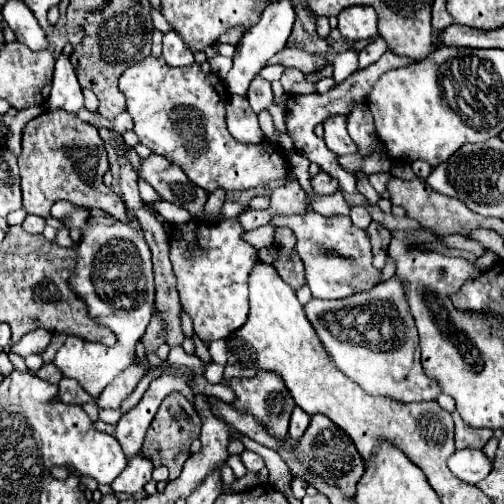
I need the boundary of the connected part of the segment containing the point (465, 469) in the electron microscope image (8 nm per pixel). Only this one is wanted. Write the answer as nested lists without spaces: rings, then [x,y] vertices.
[[[466,448],[466,450],[456,450],[450,458],[448,458],[448,468],[450,472],[454,472],[454,476],[458,476],[462,482],[468,484],[478,484],[480,480],[484,480],[490,470],[492,470],[492,460],[476,448]]]

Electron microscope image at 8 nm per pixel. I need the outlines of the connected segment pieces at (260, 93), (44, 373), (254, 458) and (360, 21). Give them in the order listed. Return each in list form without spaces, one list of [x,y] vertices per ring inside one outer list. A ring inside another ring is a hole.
[[[260,76],[254,78],[252,84],[250,84],[250,90],[248,90],[246,98],[248,98],[250,106],[254,108],[254,112],[260,114],[262,110],[266,110],[272,104],[272,98],[274,98],[270,82],[264,80],[264,78],[260,78]]]
[[[44,363],[36,375],[44,380],[49,381],[52,384],[58,384],[62,379],[62,373],[53,363]]]
[[[244,450],[244,452],[240,454],[240,458],[242,458],[244,466],[246,466],[248,470],[252,470],[252,472],[260,472],[260,470],[264,468],[264,460],[262,460],[262,458],[260,458],[256,452]]]
[[[348,6],[338,14],[338,30],[346,40],[368,40],[378,36],[378,16],[372,6]]]

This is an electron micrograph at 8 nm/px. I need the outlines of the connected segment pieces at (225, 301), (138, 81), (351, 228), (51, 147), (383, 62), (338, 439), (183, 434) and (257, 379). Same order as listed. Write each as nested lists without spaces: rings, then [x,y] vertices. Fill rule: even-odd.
[[[238,218],[218,224],[204,220],[188,220],[184,224],[164,222],[170,234],[173,272],[184,312],[194,324],[194,332],[202,341],[224,340],[248,320],[248,276],[258,260],[258,250],[242,240],[246,232]]]
[[[148,56],[142,62],[130,66],[120,76],[120,90],[128,98],[128,112],[134,118],[134,132],[140,142],[148,146],[154,154],[164,156],[168,162],[182,168],[182,172],[206,192],[214,192],[216,188],[224,190],[250,190],[272,180],[284,180],[290,172],[286,156],[278,144],[260,142],[260,144],[240,144],[234,140],[226,128],[226,110],[224,104],[228,100],[228,90],[224,82],[216,74],[204,74],[198,64],[186,68],[168,66],[166,60]]]
[[[308,212],[304,216],[272,216],[270,224],[288,226],[294,230],[298,238],[296,252],[304,262],[306,280],[314,298],[336,300],[376,286],[380,272],[372,266],[370,238],[366,230],[360,230],[352,224],[350,216],[334,214],[326,218],[322,214]]]
[[[58,108],[58,110],[46,110],[40,116],[36,116],[34,120],[30,120],[22,130],[22,154],[18,156],[18,166],[20,166],[20,178],[22,178],[24,208],[30,214],[48,218],[50,206],[56,200],[68,200],[80,208],[88,208],[88,210],[98,208],[98,210],[112,214],[120,222],[128,222],[124,202],[102,182],[104,172],[110,168],[106,146],[104,146],[102,138],[98,136],[98,130],[92,124],[82,122],[78,116],[72,116],[70,112],[64,112]]]
[[[386,52],[376,64],[368,66],[368,68],[362,68],[358,72],[354,72],[350,78],[346,78],[344,82],[336,84],[332,90],[328,90],[326,94],[308,94],[308,96],[290,96],[286,100],[286,128],[288,128],[288,136],[294,140],[294,146],[296,146],[296,152],[298,154],[304,154],[310,162],[318,164],[324,172],[328,172],[330,176],[334,176],[338,182],[340,182],[340,190],[342,192],[348,192],[348,194],[354,194],[356,192],[356,176],[352,172],[346,172],[344,168],[340,168],[340,164],[336,162],[336,154],[330,152],[324,144],[322,138],[316,138],[314,134],[314,126],[316,124],[322,124],[328,116],[334,116],[334,114],[348,114],[352,110],[352,104],[362,104],[366,102],[368,94],[372,92],[372,86],[376,84],[376,80],[392,70],[392,68],[398,68],[398,66],[408,66],[412,64],[414,60],[408,60],[408,56],[396,56],[394,52]]]
[[[324,414],[312,416],[308,432],[304,434],[304,438],[298,444],[294,444],[292,452],[296,452],[296,456],[300,456],[304,464],[310,462],[312,472],[316,472],[318,476],[324,476],[328,480],[328,484],[334,484],[340,490],[344,490],[348,496],[354,496],[356,484],[358,484],[360,476],[364,474],[364,460],[360,458],[350,436],[342,428],[332,424],[332,420],[328,420]],[[326,432],[328,432],[328,436],[326,436]],[[310,446],[312,446],[312,452],[310,452]]]
[[[172,392],[172,396],[164,398],[164,404],[160,404],[160,412],[156,414],[154,422],[148,428],[142,446],[142,456],[148,458],[154,466],[168,466],[170,470],[168,480],[176,480],[182,472],[184,462],[190,458],[190,444],[200,436],[200,426],[202,426],[200,416],[190,406],[190,402],[180,392]]]
[[[258,372],[256,376],[252,378],[240,378],[240,380],[232,380],[232,382],[226,382],[222,380],[222,384],[230,386],[234,392],[236,392],[236,400],[232,402],[232,406],[240,412],[248,412],[252,416],[256,416],[260,422],[264,422],[268,426],[268,430],[284,440],[288,436],[288,420],[290,420],[290,414],[292,414],[292,408],[296,406],[288,388],[284,386],[284,380],[280,380],[280,376],[276,376],[274,372]]]

